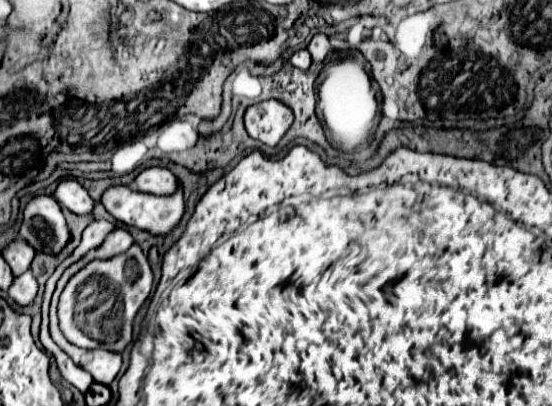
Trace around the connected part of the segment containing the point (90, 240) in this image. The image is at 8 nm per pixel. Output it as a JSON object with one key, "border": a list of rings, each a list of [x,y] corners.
{"border":[[[93,221],[85,231],[83,231],[83,239],[79,243],[79,247],[75,249],[75,253],[71,257],[67,257],[67,263],[73,265],[77,263],[79,259],[83,259],[91,249],[97,249],[103,245],[103,241],[107,239],[109,233],[115,231],[115,223],[109,223],[109,221]]]}

